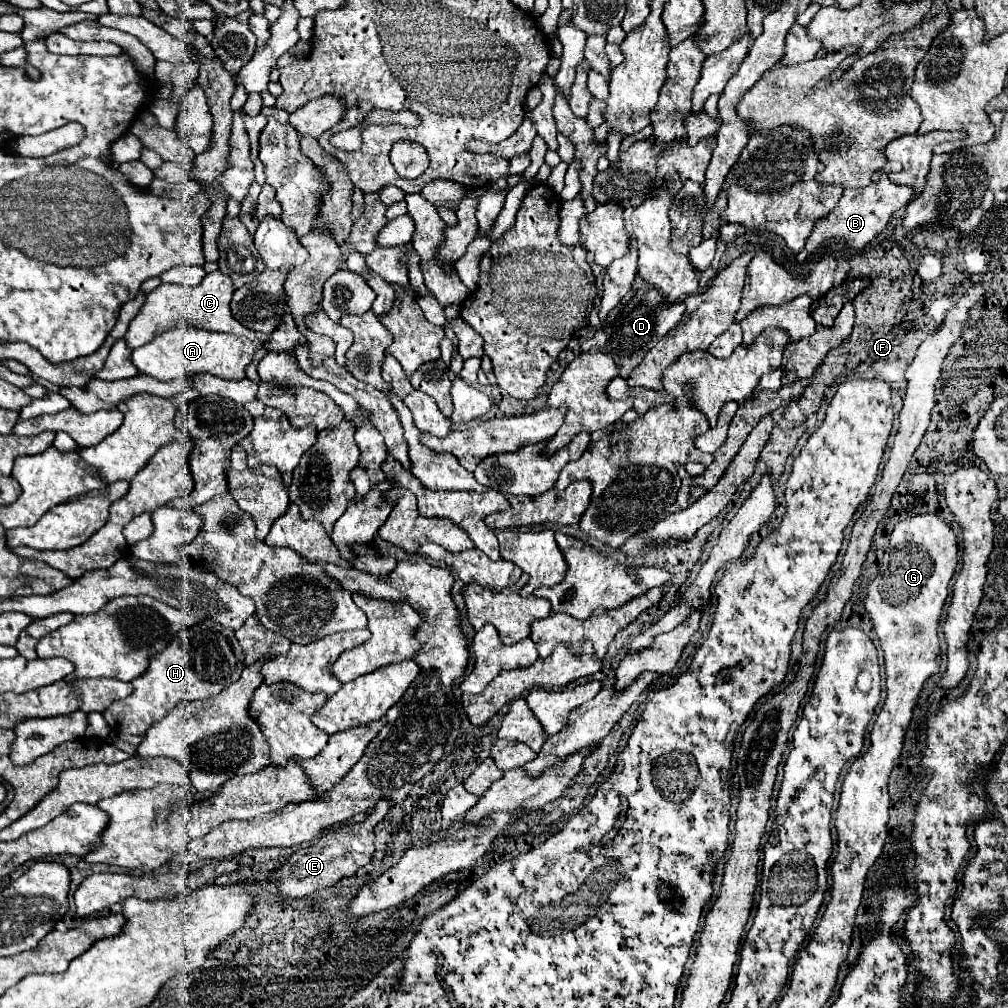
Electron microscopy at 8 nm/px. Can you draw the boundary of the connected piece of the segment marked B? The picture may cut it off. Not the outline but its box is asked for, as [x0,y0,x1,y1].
[806,173,914,259]

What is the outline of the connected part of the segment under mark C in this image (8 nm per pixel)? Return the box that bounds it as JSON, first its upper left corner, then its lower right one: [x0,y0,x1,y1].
[126,271,266,349]

